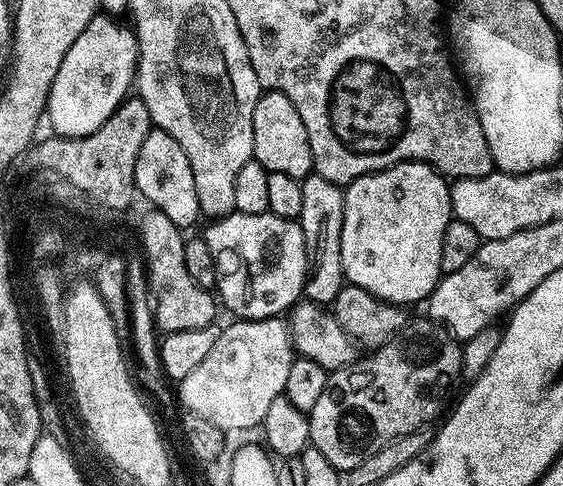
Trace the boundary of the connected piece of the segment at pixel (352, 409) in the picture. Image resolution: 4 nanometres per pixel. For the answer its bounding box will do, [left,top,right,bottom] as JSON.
[308,319,464,469]

